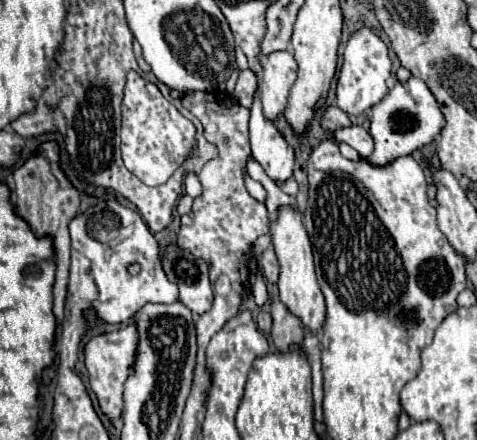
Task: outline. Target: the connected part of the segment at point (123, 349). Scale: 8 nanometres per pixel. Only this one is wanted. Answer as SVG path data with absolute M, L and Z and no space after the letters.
M125 325L119 329L113 329L109 333L91 337L83 349L85 353L85 367L89 371L89 383L93 393L97 395L99 407L101 411L113 421L119 419L123 415L123 383L127 381L127 375L131 373L131 365L135 359L135 351L137 351L137 327Z

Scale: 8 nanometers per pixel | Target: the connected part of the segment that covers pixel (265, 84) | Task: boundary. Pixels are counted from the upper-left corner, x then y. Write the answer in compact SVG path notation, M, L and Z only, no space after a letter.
M291 51L269 53L263 61L263 75L259 79L263 113L267 119L277 119L283 113L289 89L297 77L297 61Z

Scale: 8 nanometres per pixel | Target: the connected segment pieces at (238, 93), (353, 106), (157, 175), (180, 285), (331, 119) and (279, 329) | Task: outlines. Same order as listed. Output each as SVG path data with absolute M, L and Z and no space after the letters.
M249 69L241 71L239 79L237 79L237 85L235 85L235 91L231 93L233 101L237 101L241 107L251 107L255 87L257 87L257 75Z
M361 27L355 31L343 53L343 65L337 79L337 105L347 115L361 115L367 109L371 109L375 103L379 103L387 95L387 79L391 77L391 59L389 49L383 43L383 39L367 27Z
M131 71L127 77L123 99L123 129L121 129L121 153L125 167L135 173L145 185L165 183L175 169L185 161L189 149L195 143L195 127L185 119L173 103L169 103L159 89Z
M167 243L161 251L161 265L169 281L179 289L179 301L193 313L201 315L213 303L213 291L209 283L209 265L203 259L193 257L177 243Z
M337 105L327 107L327 111L321 115L321 127L327 131L335 131L339 127L349 127L349 125L351 125L349 117Z
M279 297L271 301L271 317L273 317L273 341L279 351L285 351L291 343L303 343L303 327L301 321L281 303Z

